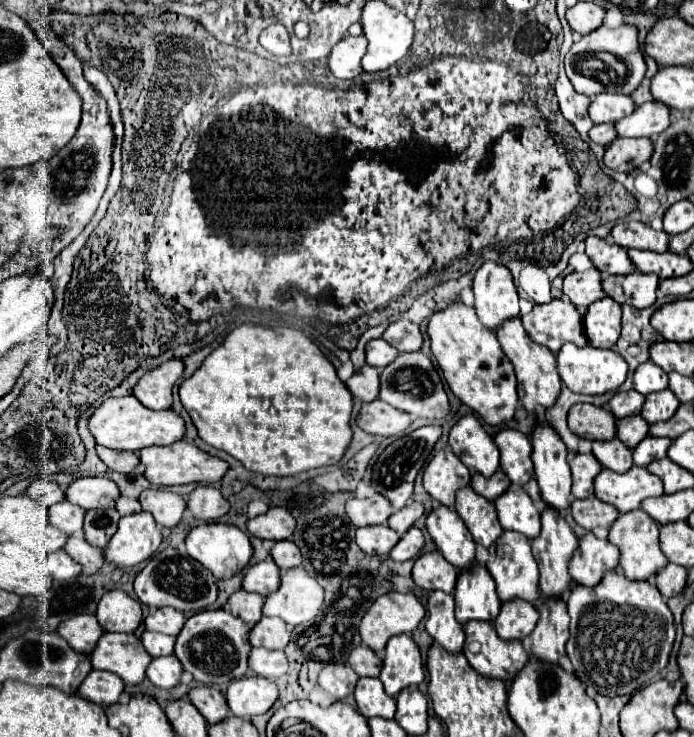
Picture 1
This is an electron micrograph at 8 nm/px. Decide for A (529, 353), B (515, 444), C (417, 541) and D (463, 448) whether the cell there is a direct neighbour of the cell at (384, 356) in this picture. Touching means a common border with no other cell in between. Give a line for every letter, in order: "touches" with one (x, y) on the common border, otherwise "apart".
A: apart
B: apart
C: apart
D: apart

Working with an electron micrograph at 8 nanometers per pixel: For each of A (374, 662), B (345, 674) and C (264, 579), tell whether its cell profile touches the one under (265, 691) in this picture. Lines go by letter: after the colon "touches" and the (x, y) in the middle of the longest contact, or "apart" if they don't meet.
A: apart
B: apart
C: apart

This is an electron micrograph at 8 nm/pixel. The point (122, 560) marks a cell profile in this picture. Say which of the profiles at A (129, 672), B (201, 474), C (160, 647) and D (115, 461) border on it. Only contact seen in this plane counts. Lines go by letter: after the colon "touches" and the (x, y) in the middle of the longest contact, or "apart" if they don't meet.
A: apart
B: apart
C: apart
D: apart

